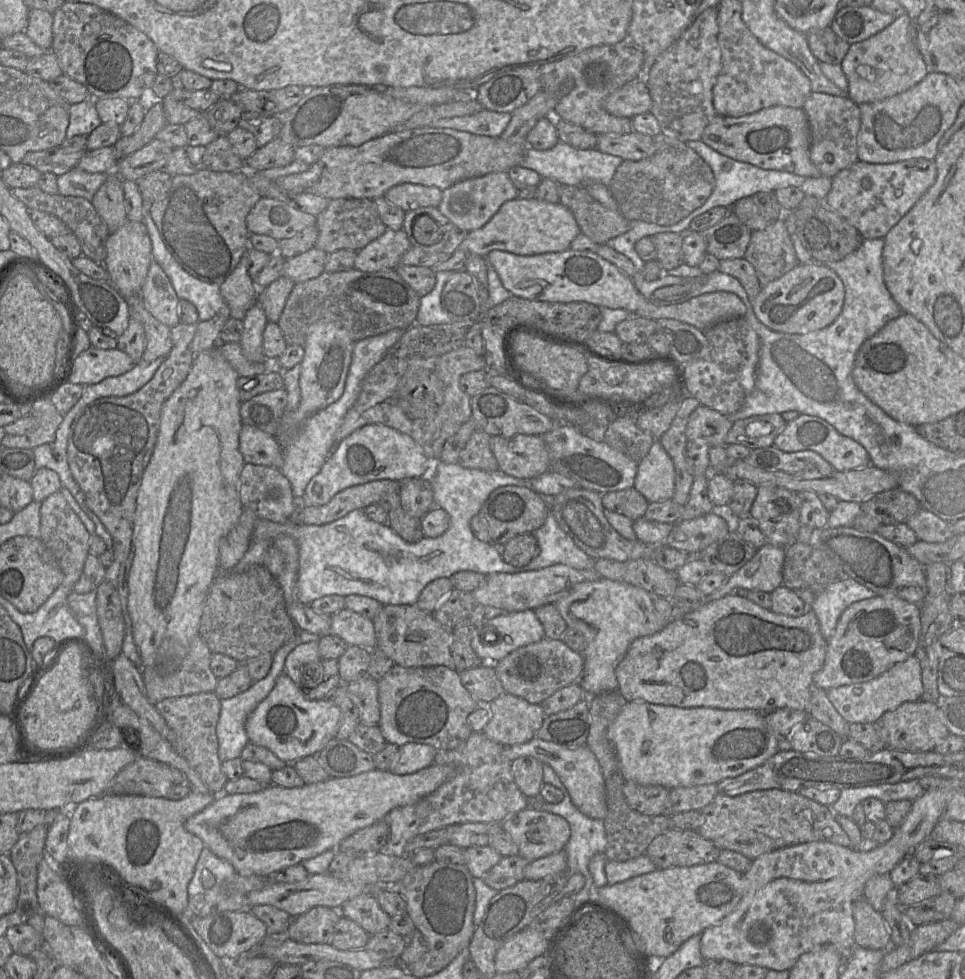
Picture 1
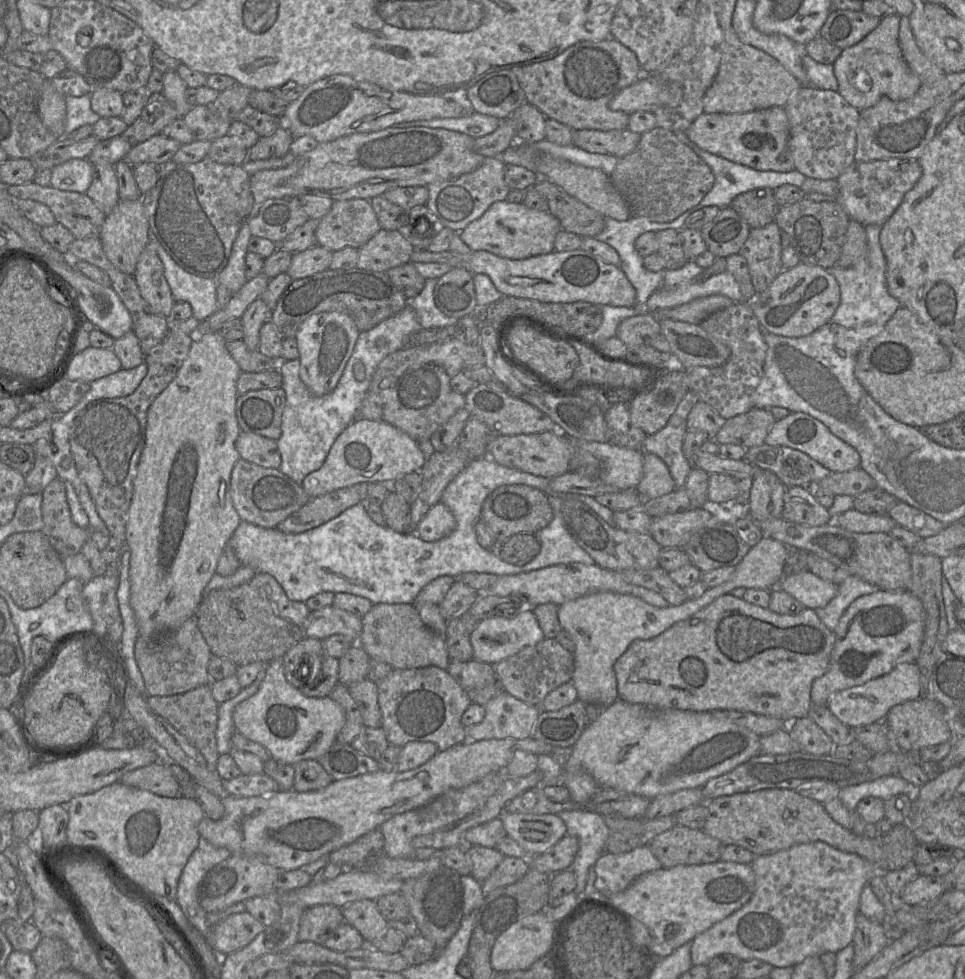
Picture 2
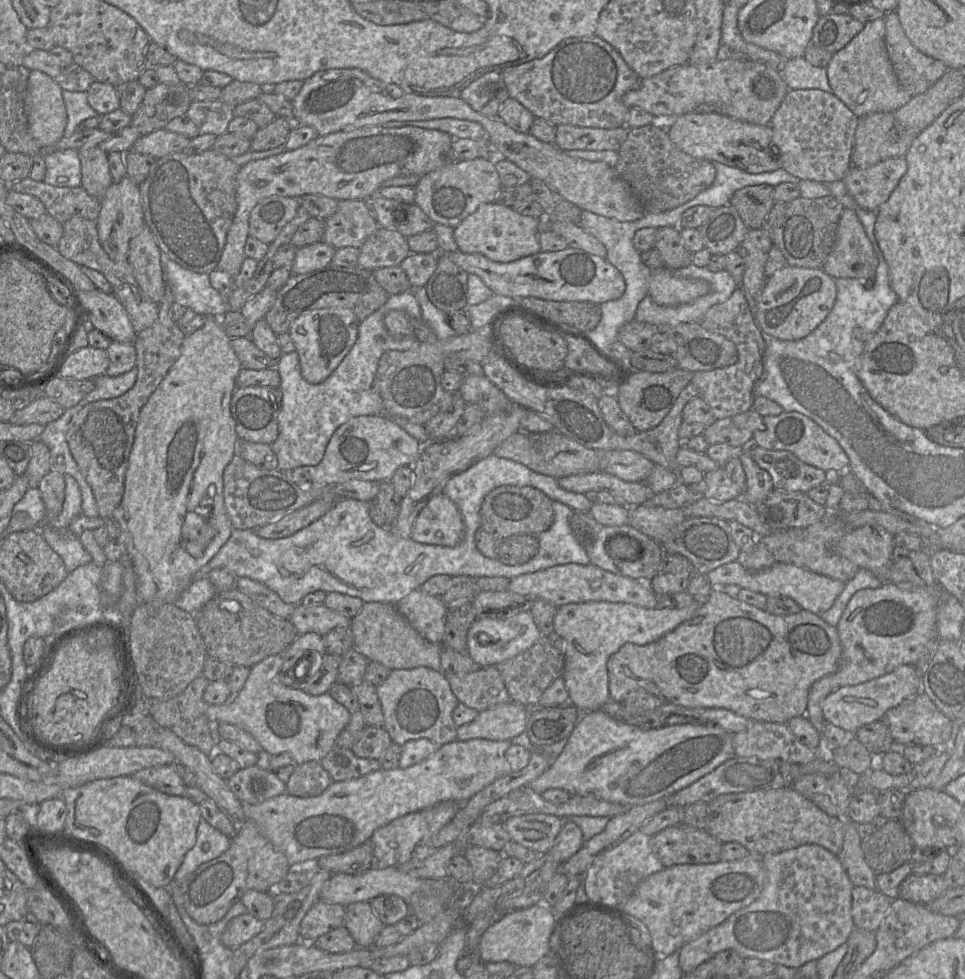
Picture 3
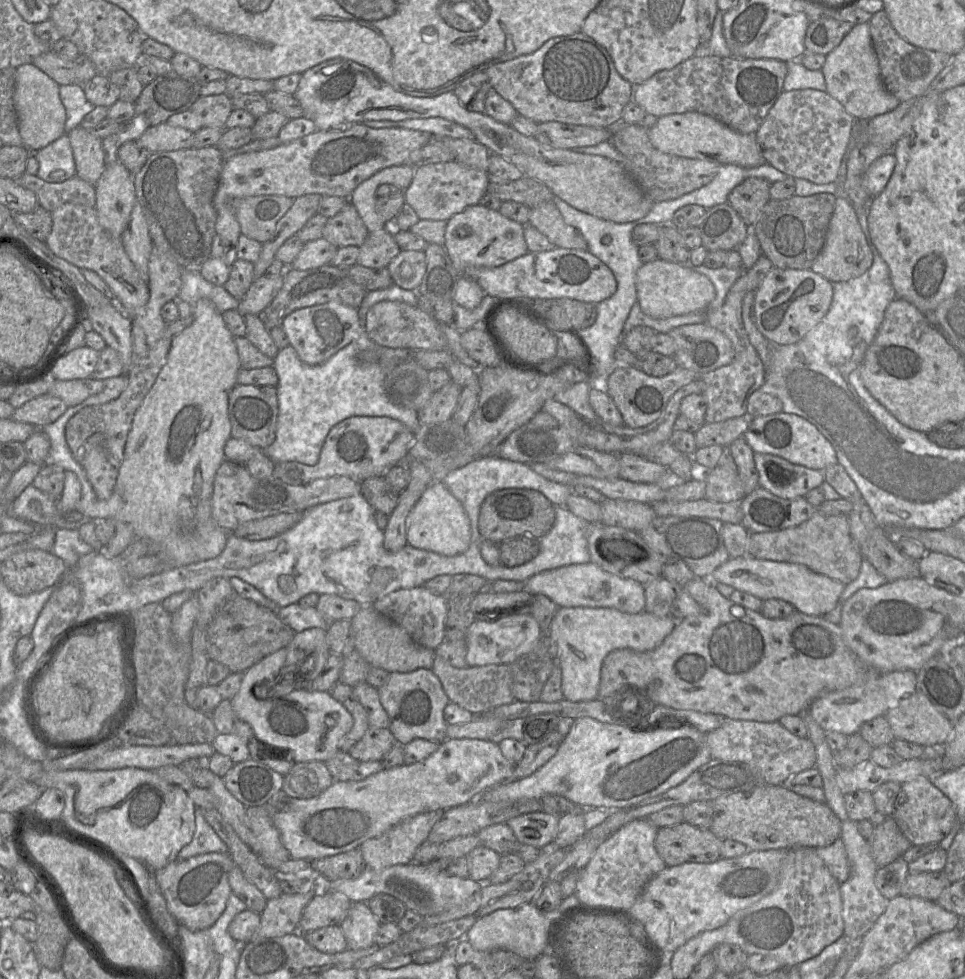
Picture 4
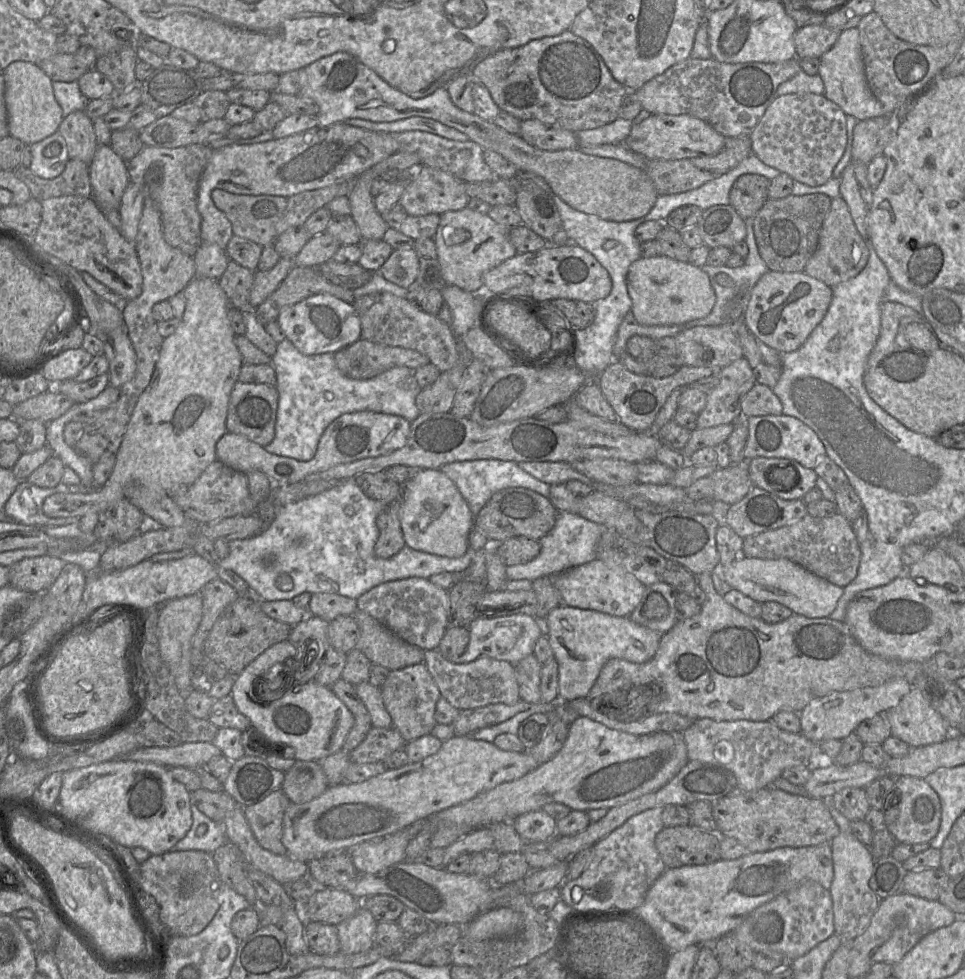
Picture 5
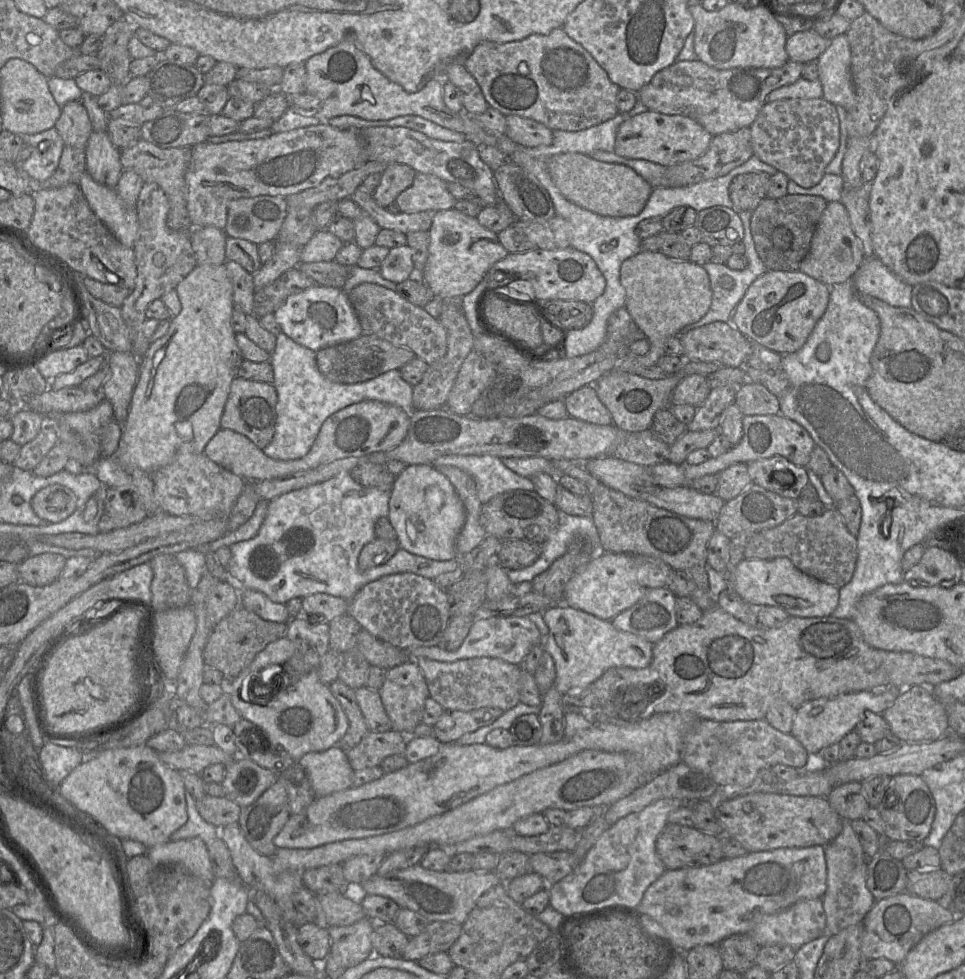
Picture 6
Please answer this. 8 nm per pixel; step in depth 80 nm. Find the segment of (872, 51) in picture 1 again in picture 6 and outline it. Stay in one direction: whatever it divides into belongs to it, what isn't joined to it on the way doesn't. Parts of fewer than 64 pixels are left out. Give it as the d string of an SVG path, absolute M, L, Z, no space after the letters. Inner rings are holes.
M846 33L831 40L818 60L818 79L823 87L823 98L850 111L856 106L856 93L851 77L851 50Z

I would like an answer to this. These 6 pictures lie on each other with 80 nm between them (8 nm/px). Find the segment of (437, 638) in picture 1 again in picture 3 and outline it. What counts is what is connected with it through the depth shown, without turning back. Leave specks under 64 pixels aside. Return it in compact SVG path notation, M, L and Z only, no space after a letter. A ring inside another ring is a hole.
M366 602L351 619L354 648L370 662L386 666L390 670L417 667L441 671L442 644L429 642L421 636L395 605L384 602Z

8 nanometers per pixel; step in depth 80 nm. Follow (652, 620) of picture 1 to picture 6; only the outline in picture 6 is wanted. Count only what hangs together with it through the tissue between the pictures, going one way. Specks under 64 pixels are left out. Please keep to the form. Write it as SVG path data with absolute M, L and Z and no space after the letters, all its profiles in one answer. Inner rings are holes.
M564 603L552 605L542 613L549 627L549 634L544 639L544 649L554 660L556 670L554 686L561 694L585 689L610 668L642 669L652 661L654 644L616 629L609 620L602 620Z

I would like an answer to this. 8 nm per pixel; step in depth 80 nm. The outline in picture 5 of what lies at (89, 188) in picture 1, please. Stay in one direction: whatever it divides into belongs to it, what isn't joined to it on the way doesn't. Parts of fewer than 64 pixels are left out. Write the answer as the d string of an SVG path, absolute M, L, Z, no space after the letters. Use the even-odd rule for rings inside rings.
M59 131L28 147L32 153L32 161L29 169L35 175L44 179L52 179L59 176L70 159L65 139ZM52 143L58 143L61 151L57 156L47 157L44 154L44 150Z

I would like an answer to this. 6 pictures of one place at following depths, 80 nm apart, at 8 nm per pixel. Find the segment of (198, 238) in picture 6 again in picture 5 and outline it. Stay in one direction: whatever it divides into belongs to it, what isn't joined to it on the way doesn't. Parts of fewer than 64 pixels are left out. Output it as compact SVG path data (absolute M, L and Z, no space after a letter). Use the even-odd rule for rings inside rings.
M202 242L194 255L196 276L220 280L229 262L226 250L216 244Z

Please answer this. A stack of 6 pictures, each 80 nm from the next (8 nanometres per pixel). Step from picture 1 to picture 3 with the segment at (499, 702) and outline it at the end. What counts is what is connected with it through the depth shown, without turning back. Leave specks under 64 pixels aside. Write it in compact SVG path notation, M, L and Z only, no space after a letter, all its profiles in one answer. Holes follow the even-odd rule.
M514 701L499 704L479 712L477 717L457 728L457 740L511 740L526 731L529 717L527 708Z

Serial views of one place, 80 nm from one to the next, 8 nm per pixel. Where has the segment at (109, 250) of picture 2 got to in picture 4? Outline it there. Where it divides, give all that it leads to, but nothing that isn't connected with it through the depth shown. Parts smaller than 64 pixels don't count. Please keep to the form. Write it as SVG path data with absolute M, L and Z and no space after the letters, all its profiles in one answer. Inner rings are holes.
M117 161L105 167L94 187L100 225L113 237L121 238L137 202L133 174Z

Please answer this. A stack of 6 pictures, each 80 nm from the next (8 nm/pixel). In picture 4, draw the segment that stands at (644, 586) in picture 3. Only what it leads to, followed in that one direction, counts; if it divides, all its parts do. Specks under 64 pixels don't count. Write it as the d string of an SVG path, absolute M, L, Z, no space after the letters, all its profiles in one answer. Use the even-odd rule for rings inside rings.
M589 562L572 564L540 572L525 581L524 589L532 595L549 597L558 607L607 607L636 614L645 609L645 585L619 577Z

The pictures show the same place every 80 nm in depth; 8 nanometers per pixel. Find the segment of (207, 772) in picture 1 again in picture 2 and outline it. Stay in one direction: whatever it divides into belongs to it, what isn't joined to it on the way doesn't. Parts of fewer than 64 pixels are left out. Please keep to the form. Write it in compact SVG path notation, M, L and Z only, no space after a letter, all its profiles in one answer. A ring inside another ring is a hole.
M202 685L183 694L148 696L147 704L153 712L164 718L174 729L186 737L202 753L209 769L216 771L220 756L216 743L219 704L213 698L210 688L210 685Z

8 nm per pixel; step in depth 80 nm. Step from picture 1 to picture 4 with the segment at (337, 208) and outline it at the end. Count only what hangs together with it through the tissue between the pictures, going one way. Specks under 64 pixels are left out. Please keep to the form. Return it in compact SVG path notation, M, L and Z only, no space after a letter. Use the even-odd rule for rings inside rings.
M351 202L334 217L329 218L323 229L323 238L337 248L360 247L368 235L368 229Z

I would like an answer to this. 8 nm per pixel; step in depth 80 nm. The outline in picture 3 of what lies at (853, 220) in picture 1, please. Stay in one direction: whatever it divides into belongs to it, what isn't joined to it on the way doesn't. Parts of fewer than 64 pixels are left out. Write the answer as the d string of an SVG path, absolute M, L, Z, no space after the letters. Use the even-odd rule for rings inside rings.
M904 157L888 158L867 168L851 166L842 180L859 207L877 211L889 199L907 167Z

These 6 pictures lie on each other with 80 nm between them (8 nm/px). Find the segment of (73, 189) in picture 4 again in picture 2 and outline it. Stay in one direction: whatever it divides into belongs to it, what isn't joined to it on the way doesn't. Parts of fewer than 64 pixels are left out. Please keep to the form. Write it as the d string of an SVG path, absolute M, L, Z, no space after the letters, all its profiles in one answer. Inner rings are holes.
M34 182L8 186L8 192L12 198L30 199L46 205L54 215L56 222L67 228L75 239L100 238L106 215L86 193L63 191L51 186L40 186Z

